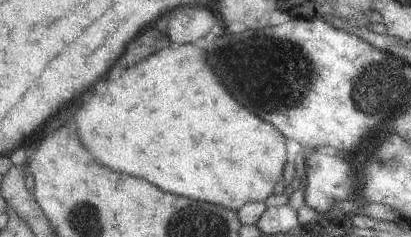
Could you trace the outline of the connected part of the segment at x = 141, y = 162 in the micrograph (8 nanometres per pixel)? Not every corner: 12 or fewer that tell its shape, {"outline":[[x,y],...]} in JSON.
{"outline":[[194,44],[78,106],[98,164],[238,211],[287,138]]}

